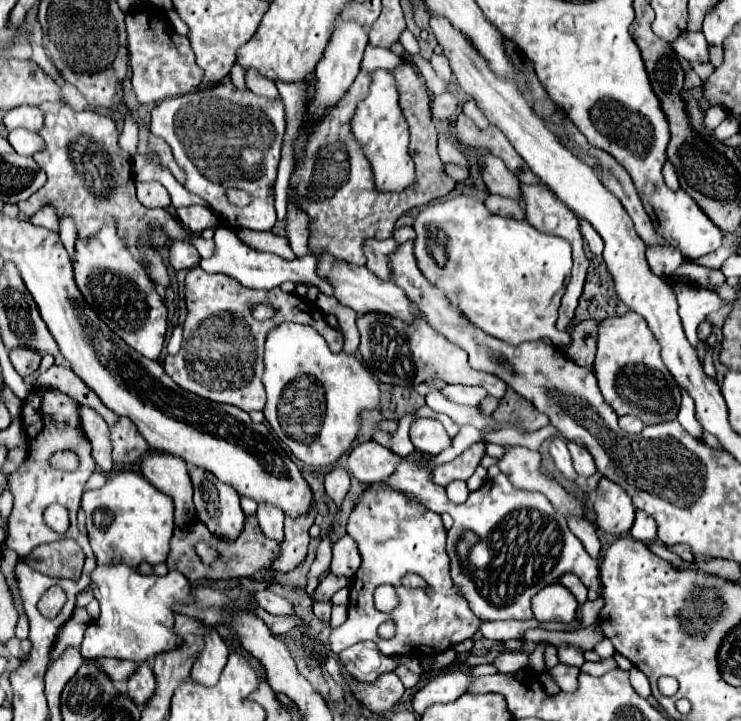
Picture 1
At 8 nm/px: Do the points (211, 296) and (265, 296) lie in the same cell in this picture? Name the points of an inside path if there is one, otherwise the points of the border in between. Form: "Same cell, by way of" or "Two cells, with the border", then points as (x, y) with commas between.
Same cell, by way of (238, 301)

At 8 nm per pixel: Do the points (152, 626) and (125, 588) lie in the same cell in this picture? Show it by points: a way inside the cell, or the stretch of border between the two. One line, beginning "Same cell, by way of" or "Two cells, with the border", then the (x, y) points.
Same cell, by way of (136, 608)

